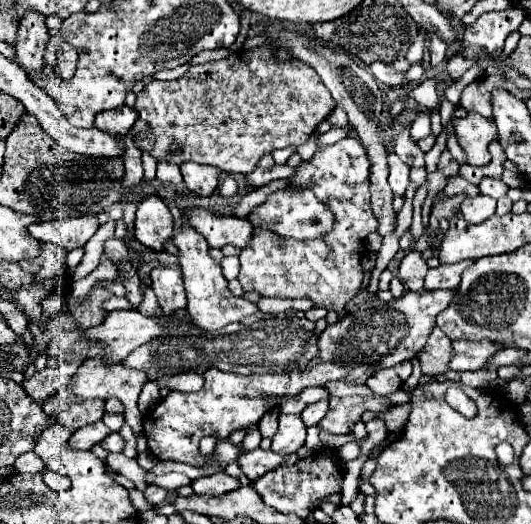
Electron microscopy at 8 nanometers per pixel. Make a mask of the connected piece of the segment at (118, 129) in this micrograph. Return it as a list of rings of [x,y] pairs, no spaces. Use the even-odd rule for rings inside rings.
[[[122,105],[118,109],[110,109],[98,113],[95,117],[95,126],[110,135],[128,135],[138,119],[138,111]]]

